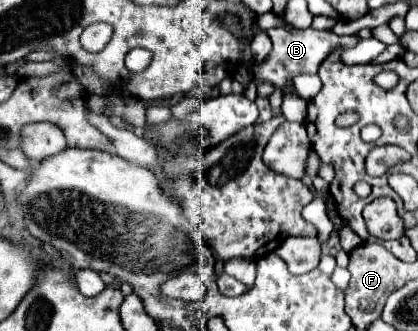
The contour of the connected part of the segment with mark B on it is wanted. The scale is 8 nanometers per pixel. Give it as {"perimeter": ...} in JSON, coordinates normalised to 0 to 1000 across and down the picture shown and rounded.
{"perimeter":[[[646,85],[639,100],[651,124],[648,157],[644,169],[624,187],[605,199],[605,224],[620,242],[639,242],[648,254],[658,254],[663,266],[672,266],[677,284],[706,284],[701,266],[701,236],[734,218],[734,224],[754,224],[763,193],[787,169],[787,157],[806,139],[821,145],[840,145],[859,127],[859,109],[806,109],[797,97],[758,97],[758,91],[701,91],[701,85]]]}

